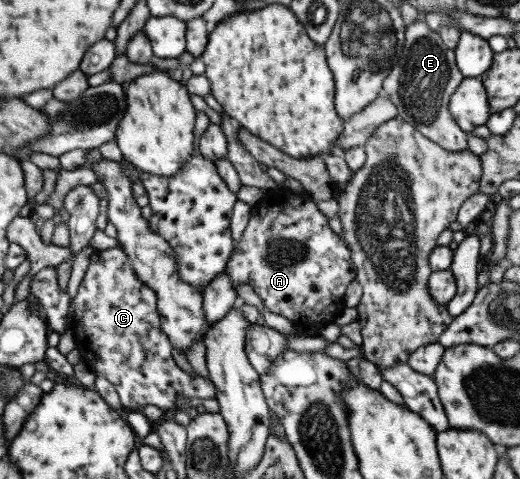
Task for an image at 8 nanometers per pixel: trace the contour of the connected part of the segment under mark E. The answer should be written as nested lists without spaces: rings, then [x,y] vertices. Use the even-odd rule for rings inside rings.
[[[418,17],[405,31],[405,41],[399,60],[384,78],[382,93],[396,106],[397,115],[410,122],[422,135],[441,148],[462,151],[467,148],[470,134],[462,131],[448,109],[450,97],[463,80],[455,63],[454,50],[444,45],[438,32],[429,29],[426,21]]]

